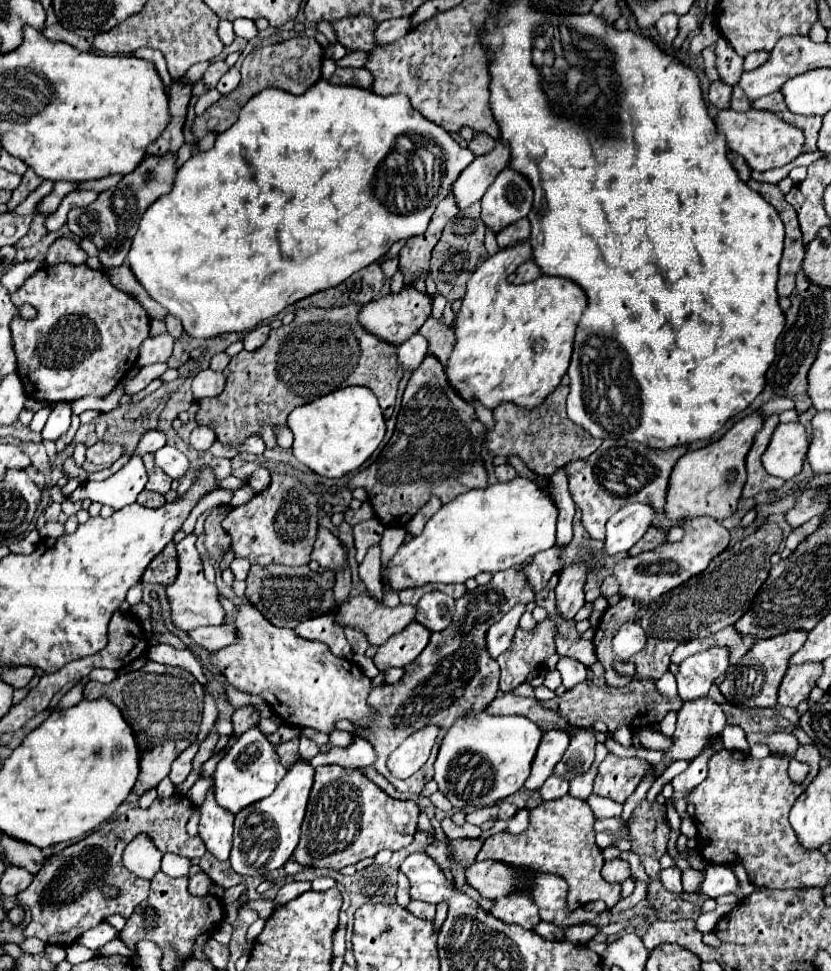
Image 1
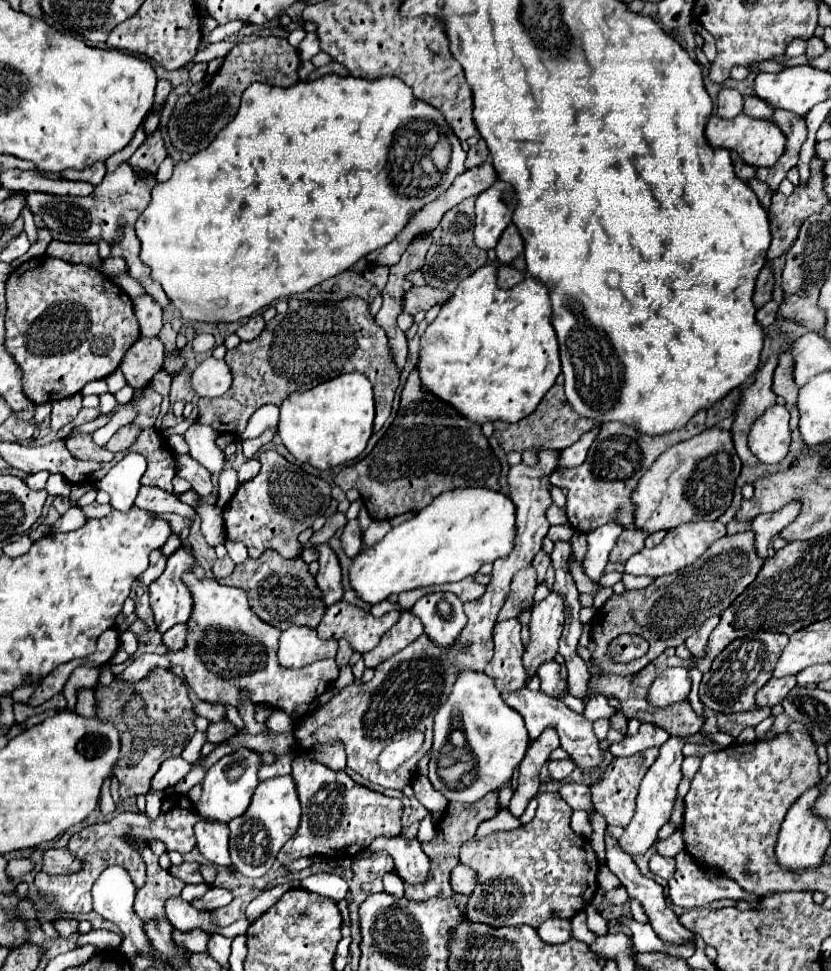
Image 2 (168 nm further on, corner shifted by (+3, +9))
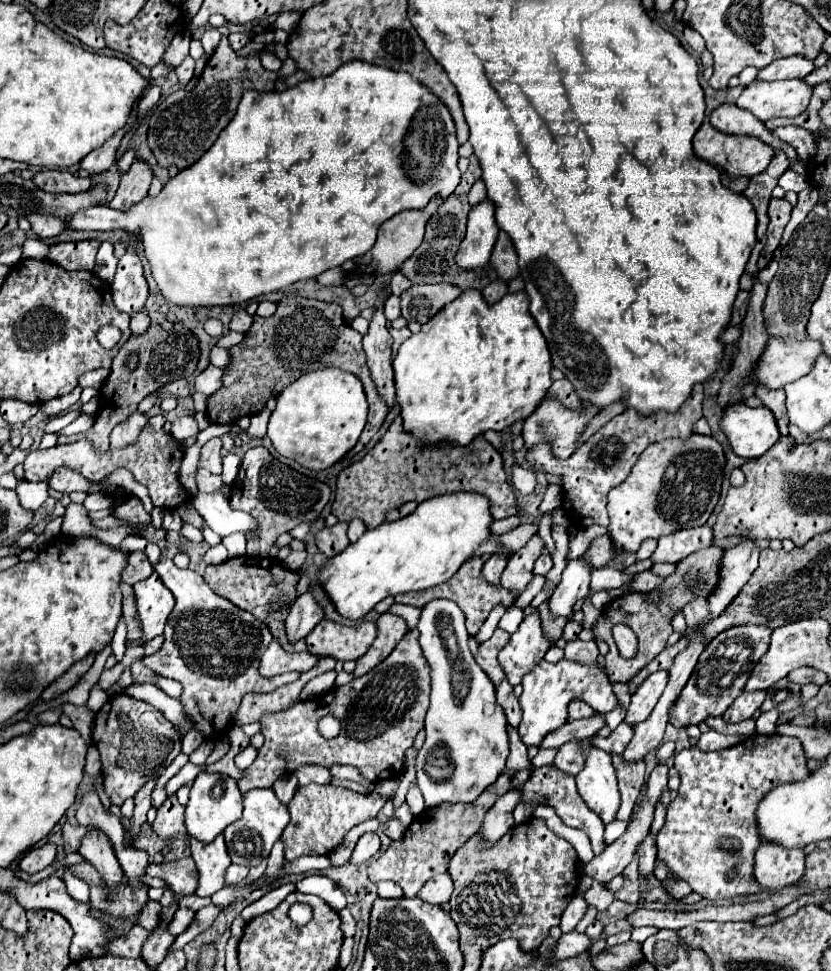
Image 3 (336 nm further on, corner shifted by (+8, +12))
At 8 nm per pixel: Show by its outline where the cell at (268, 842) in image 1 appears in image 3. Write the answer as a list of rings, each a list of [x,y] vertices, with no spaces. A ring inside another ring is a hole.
[[[272,787],[270,789],[252,789],[252,791],[244,793],[242,819],[238,819],[236,823],[232,823],[224,829],[226,847],[228,847],[228,855],[230,855],[232,863],[244,865],[244,867],[254,867],[254,865],[262,863],[268,857],[272,845],[282,837],[282,831],[286,829],[288,821],[290,821],[288,807],[276,797]]]

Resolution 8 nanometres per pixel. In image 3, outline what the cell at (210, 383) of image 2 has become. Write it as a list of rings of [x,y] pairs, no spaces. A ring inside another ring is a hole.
[[[208,365],[194,381],[194,389],[204,395],[212,395],[222,387],[222,369],[216,365]]]

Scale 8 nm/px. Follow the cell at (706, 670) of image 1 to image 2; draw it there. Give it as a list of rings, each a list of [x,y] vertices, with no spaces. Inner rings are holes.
[[[667,668],[647,690],[647,700],[653,708],[667,708],[689,696],[691,678],[687,668]]]

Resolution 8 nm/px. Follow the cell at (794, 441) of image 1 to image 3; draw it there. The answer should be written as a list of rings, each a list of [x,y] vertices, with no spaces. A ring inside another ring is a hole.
[[[744,403],[730,405],[722,417],[722,429],[734,453],[746,459],[762,457],[780,439],[776,417],[768,407],[752,409]]]

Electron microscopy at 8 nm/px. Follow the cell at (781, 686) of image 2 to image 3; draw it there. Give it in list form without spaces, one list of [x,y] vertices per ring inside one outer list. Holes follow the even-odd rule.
[[[748,691],[748,693],[742,693],[742,697],[738,697],[738,701],[734,701],[734,705],[722,717],[726,721],[730,721],[730,723],[744,721],[744,719],[752,717],[754,711],[760,709],[760,705],[762,705],[764,699],[766,699],[766,691]]]

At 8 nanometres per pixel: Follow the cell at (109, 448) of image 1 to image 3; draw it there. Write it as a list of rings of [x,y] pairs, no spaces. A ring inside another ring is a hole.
[[[132,413],[126,421],[118,423],[110,433],[112,449],[120,449],[120,447],[128,447],[128,445],[136,443],[146,421],[148,421],[148,417],[144,413]]]

